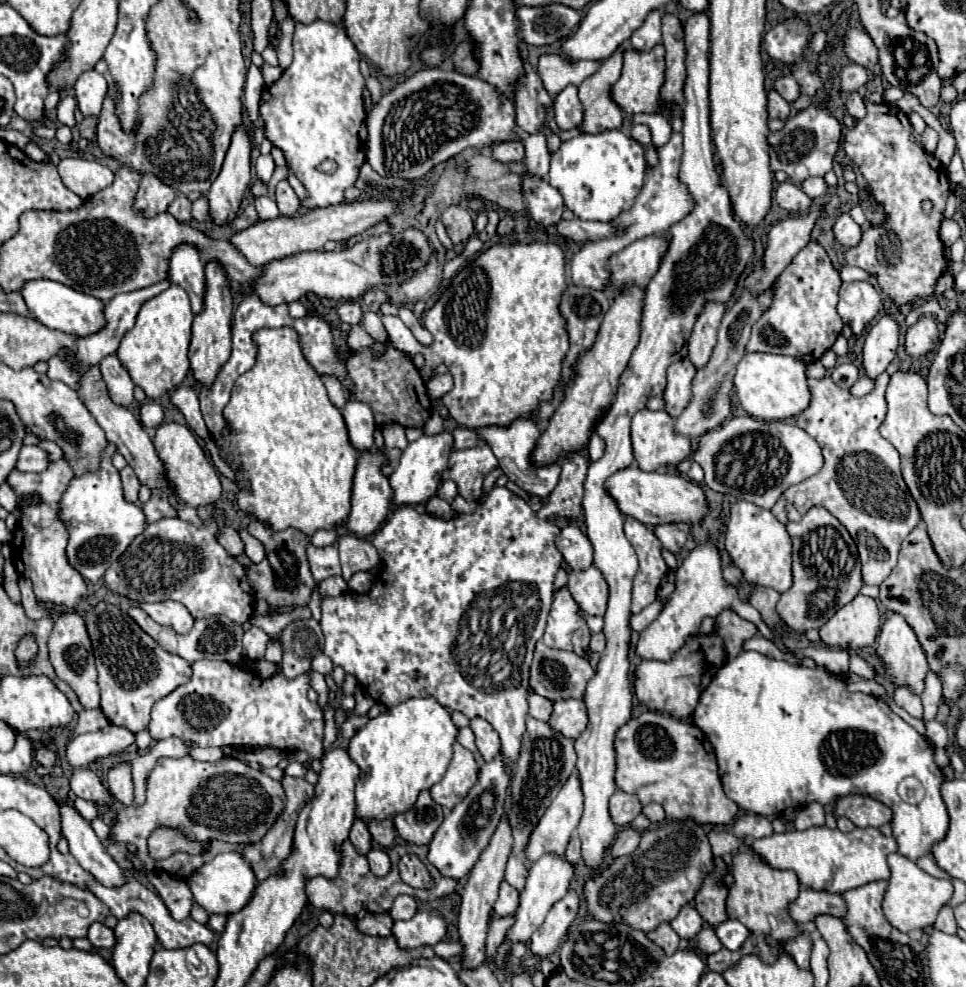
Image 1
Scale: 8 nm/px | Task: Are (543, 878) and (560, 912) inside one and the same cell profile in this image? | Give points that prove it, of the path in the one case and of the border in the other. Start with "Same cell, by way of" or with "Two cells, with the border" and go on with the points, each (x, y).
Two cells, with the border (527, 944), (530, 941), (531, 935), (545, 921), (545, 917), (551, 910), (551, 907), (559, 899), (565, 897), (570, 890)

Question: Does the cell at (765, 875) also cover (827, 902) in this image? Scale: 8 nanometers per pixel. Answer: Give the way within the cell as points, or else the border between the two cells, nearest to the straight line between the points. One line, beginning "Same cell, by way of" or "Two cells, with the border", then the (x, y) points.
Two cells, with the border (800, 925), (790, 918), (787, 908), (789, 903), (792, 903), (799, 896), (801, 887)

